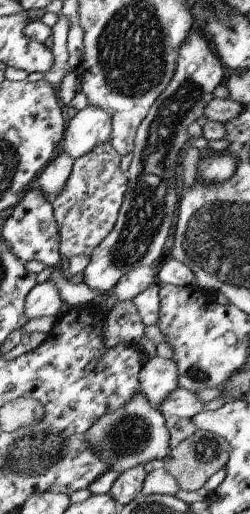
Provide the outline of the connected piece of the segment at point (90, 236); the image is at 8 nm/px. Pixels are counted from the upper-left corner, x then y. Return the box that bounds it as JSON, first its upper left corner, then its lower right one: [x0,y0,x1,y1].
[51,140,127,264]

